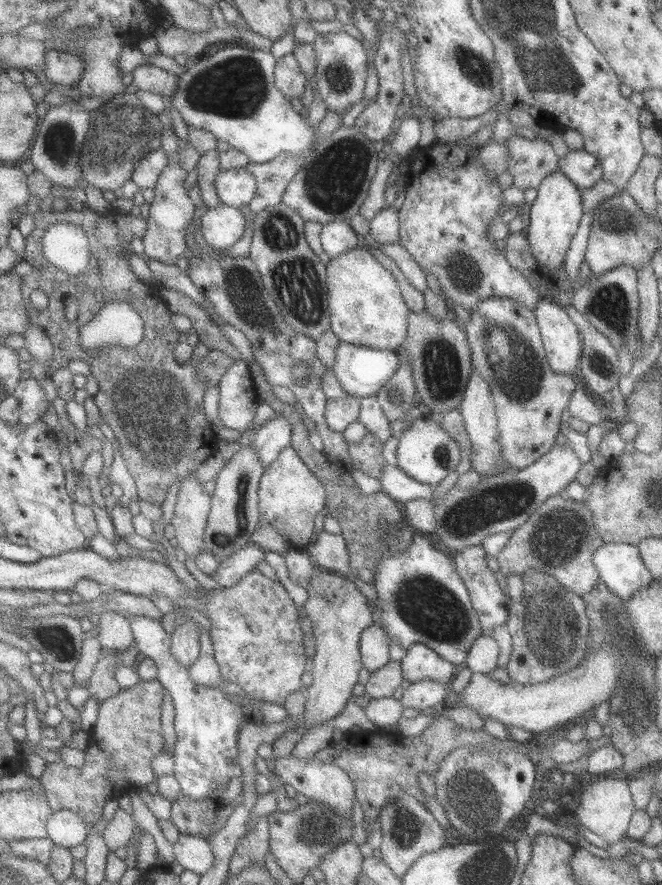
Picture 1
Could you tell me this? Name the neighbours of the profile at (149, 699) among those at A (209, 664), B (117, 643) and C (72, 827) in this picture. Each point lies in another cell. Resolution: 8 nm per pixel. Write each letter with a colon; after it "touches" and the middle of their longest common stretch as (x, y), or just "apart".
A: apart
B: apart
C: touches (76, 814)

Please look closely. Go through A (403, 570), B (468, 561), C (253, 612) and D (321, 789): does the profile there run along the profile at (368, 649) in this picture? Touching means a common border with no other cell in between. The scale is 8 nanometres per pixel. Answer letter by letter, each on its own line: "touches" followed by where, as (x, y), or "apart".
A: touches (385, 630)
B: apart
C: apart
D: apart

